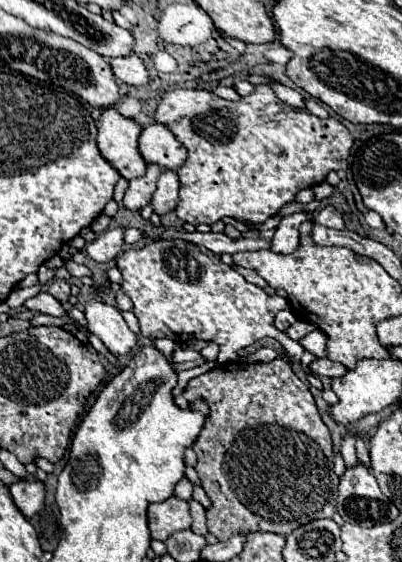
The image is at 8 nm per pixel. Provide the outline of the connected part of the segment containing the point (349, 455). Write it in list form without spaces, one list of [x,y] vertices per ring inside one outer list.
[[[348,431],[344,437],[342,437],[342,447],[340,447],[340,453],[346,461],[346,467],[350,465],[358,465],[358,459],[356,459],[356,449],[354,449],[354,435]]]

